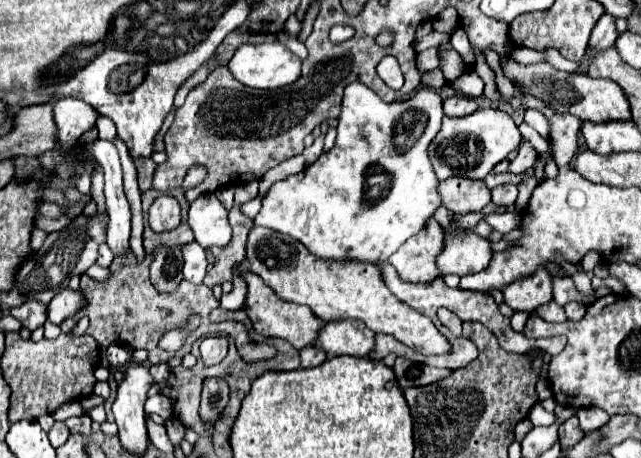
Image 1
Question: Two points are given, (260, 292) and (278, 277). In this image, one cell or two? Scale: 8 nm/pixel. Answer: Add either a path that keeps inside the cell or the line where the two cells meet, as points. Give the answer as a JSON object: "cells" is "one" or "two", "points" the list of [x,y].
{"cells":"two","points":[[245,262],[248,264],[248,269],[253,274],[260,276],[265,284],[273,288],[277,296],[293,304],[305,305],[317,316]]}

